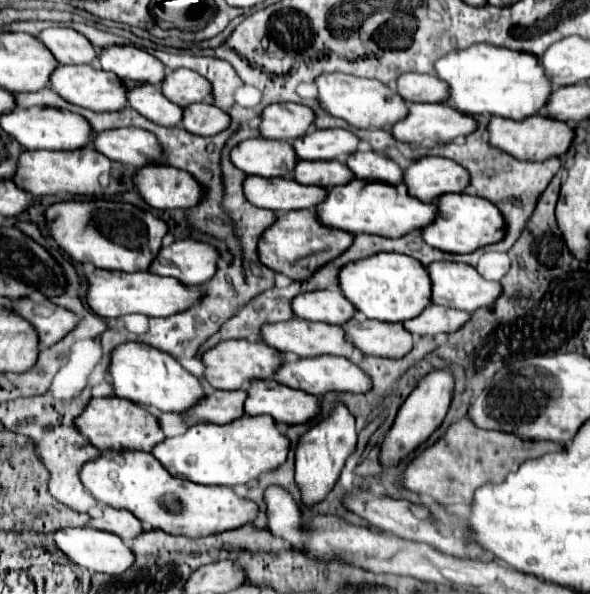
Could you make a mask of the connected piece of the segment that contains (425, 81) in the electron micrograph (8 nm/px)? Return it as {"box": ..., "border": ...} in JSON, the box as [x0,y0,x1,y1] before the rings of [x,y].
{"box":[397,73,451,103],"border":[[[405,73],[397,79],[397,91],[409,103],[443,103],[451,101],[449,85],[435,75]]]}

